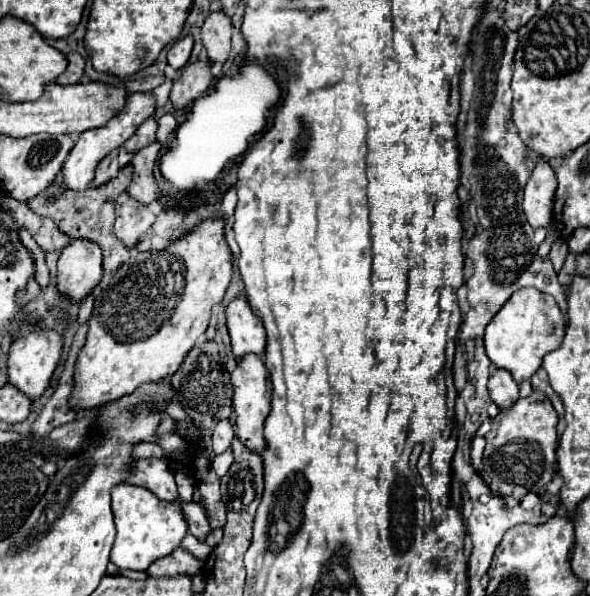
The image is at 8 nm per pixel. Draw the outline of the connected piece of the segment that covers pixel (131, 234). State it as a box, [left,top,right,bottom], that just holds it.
[114,192,156,250]

